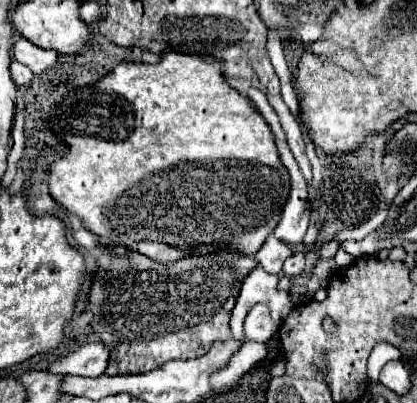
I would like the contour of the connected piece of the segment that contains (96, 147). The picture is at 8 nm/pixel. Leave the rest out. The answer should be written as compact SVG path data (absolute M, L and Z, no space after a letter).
M163 51L161 61L157 65L121 61L107 75L103 75L97 83L69 91L61 99L61 103L57 103L55 115L49 123L49 129L55 131L57 127L57 135L61 135L61 141L67 147L67 153L47 167L49 195L67 213L77 215L91 233L103 239L109 239L115 245L123 245L131 251L147 255L159 263L171 263L189 255L215 253L217 249L239 249L245 255L255 255L259 247L263 245L263 241L267 239L267 235L273 233L273 229L277 227L281 219L281 211L289 195L289 175L277 155L277 145L275 145L269 125L265 123L261 113L251 105L247 97L243 97L237 89L225 83L223 73L219 69L221 69L221 63L215 59Z

